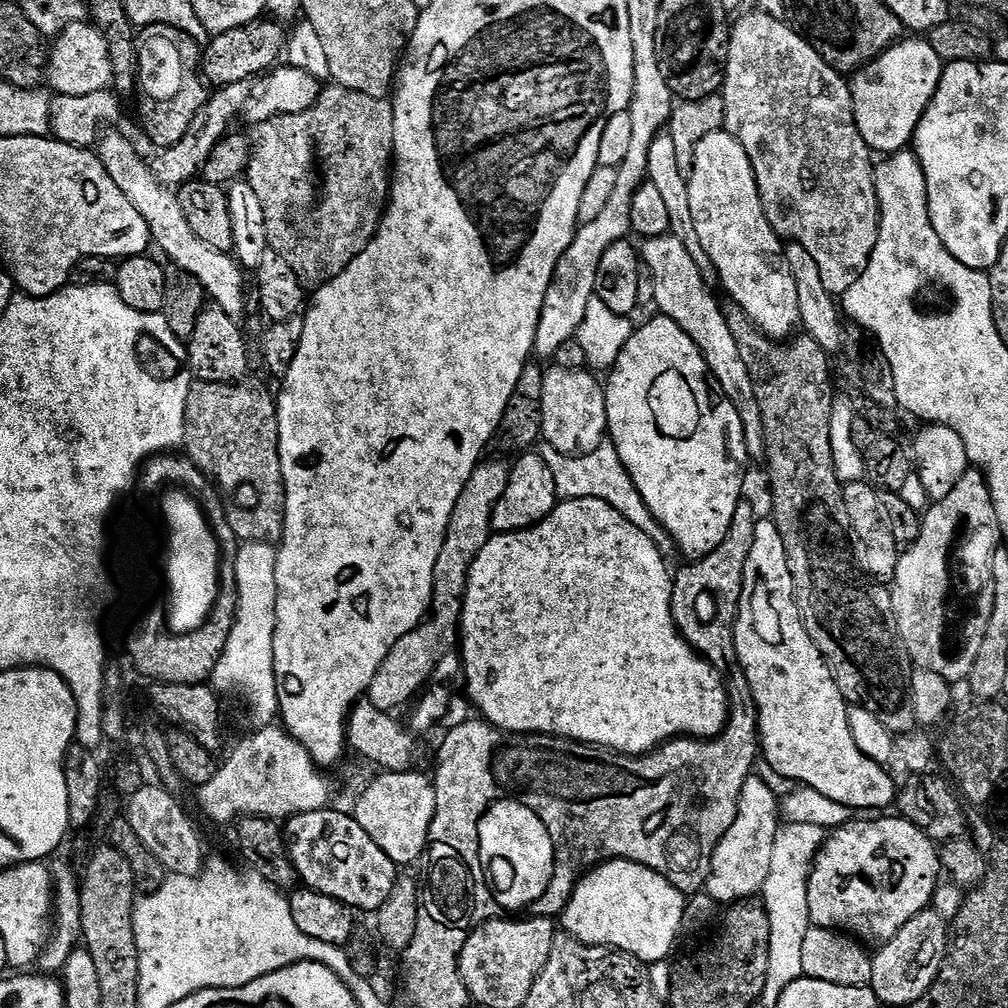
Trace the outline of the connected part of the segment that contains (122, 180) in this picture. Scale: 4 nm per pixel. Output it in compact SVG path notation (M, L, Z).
M108 130L101 135L98 141L98 155L101 162L106 166L106 174L114 178L118 190L126 194L126 198L146 218L148 229L152 235L152 244L160 247L169 257L171 263L182 266L182 270L194 274L198 282L202 282L207 299L218 305L230 318L237 322L243 321L244 316L244 276L239 264L229 253L222 250L214 250L198 234L190 222L186 222L186 210L182 210L182 202L179 195L169 185L163 184L154 178L152 165L147 159L140 157L140 152L120 132Z

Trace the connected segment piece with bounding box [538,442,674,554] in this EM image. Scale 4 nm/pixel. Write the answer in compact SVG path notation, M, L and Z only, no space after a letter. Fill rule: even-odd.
M611 442L600 444L598 450L585 456L563 456L561 452L554 450L554 446L546 443L541 443L538 451L546 466L550 466L550 474L554 474L557 497L566 500L598 498L614 506L618 514L630 518L630 522L634 522L634 526L638 526L642 534L646 534L656 543L660 552L668 554L671 553L670 550L673 551L674 545L668 537L668 531L658 523L654 514L650 514L646 502L642 502L642 494L638 494L626 466L622 466L622 458L618 458L618 450Z

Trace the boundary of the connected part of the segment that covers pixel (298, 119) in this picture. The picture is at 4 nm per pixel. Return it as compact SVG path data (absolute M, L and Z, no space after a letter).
M339 86L333 87L332 100L321 99L320 103L310 106L310 110L302 110L302 114L286 114L275 116L255 125L251 129L252 153L248 162L246 179L250 186L254 186L254 194L258 194L258 202L262 202L262 210L266 210L266 238L268 247L276 252L292 269L294 274L303 282L305 289L321 288L326 282L338 278L362 250L376 236L380 222L384 219L390 199L390 173L394 168L394 110L392 100L388 98L370 98L370 94L358 94L358 90L348 90Z

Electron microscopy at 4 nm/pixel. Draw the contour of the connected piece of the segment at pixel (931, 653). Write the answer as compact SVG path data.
M978 470L968 471L962 478L962 482L958 482L958 486L954 486L954 490L950 490L950 494L946 494L946 498L935 501L923 513L918 542L914 542L901 551L896 577L890 581L890 589L892 588L890 603L896 619L896 629L900 635L900 641L904 643L904 649L908 652L908 659L912 661L916 668L925 668L934 674L942 674L942 678L946 678L948 683L953 686L959 685L959 680L960 683L967 681L970 670L974 670L978 650L982 647L982 638L986 638L986 626L990 626L990 610L994 610L994 570L992 569L992 563L994 562L994 554L997 548L1001 547L1001 544L998 518L994 514L994 502L990 498L986 478Z

